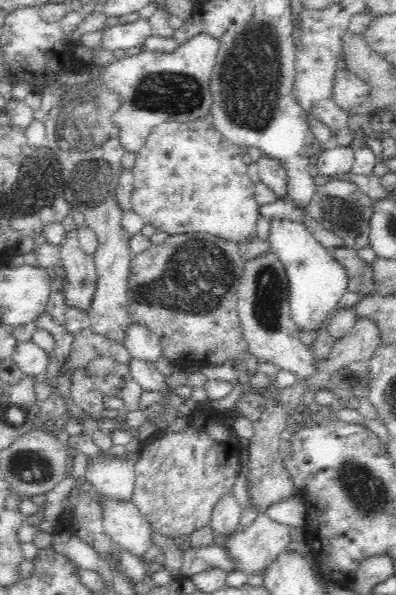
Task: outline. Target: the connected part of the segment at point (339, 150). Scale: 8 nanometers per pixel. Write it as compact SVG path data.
M330 144L314 157L319 175L338 176L349 173L354 162L355 148Z

